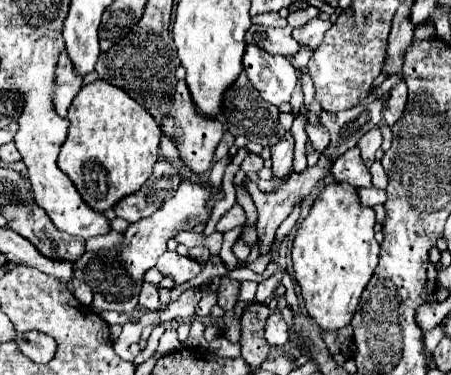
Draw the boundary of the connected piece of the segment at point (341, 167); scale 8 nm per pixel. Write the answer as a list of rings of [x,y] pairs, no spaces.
[[[353,147],[353,149],[345,151],[341,157],[337,157],[331,173],[333,173],[335,181],[347,181],[357,187],[371,187],[373,185],[371,173],[369,173],[367,165],[361,161],[357,147]]]

